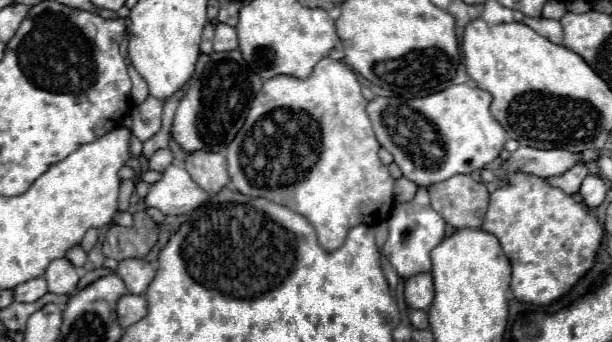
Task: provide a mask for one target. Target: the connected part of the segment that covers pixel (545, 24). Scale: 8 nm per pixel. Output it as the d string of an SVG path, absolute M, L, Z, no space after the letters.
M525 17L523 23L529 25L533 31L537 31L539 35L547 37L551 43L557 43L557 45L563 43L563 27L561 27L559 21L555 21L555 19L543 19L543 17L537 17L537 19Z

